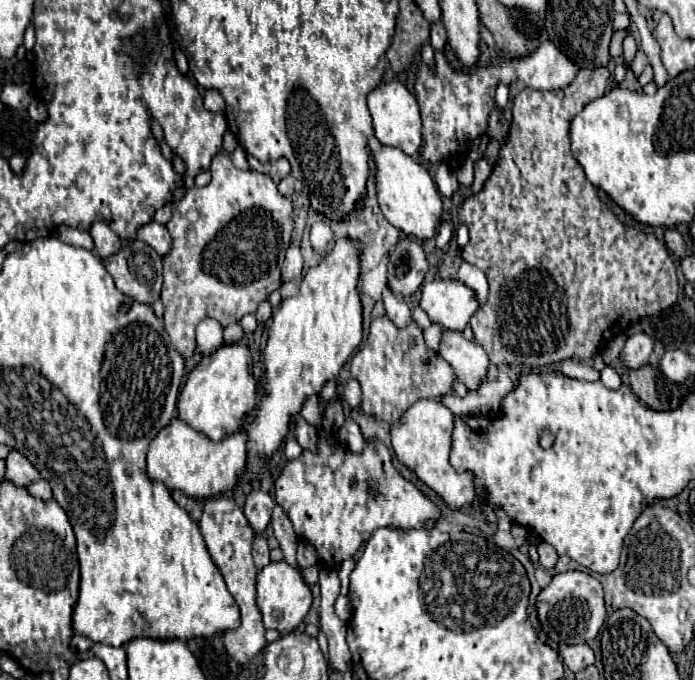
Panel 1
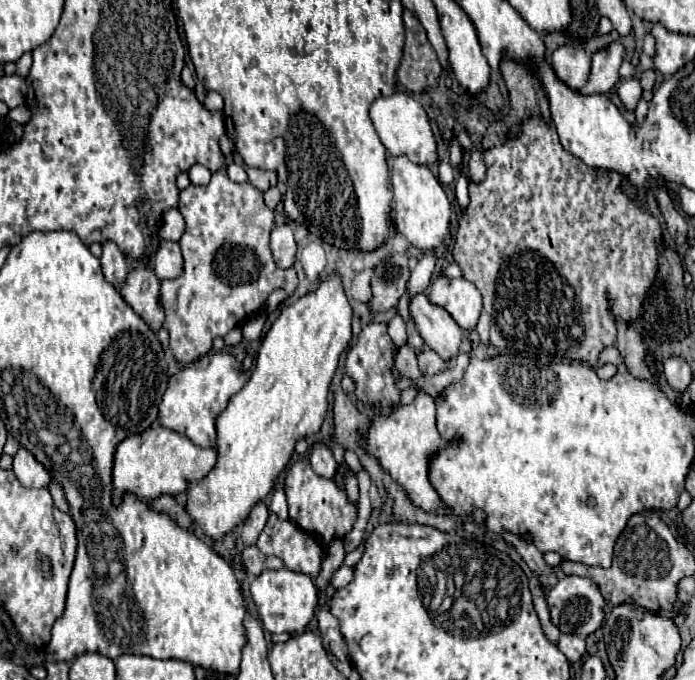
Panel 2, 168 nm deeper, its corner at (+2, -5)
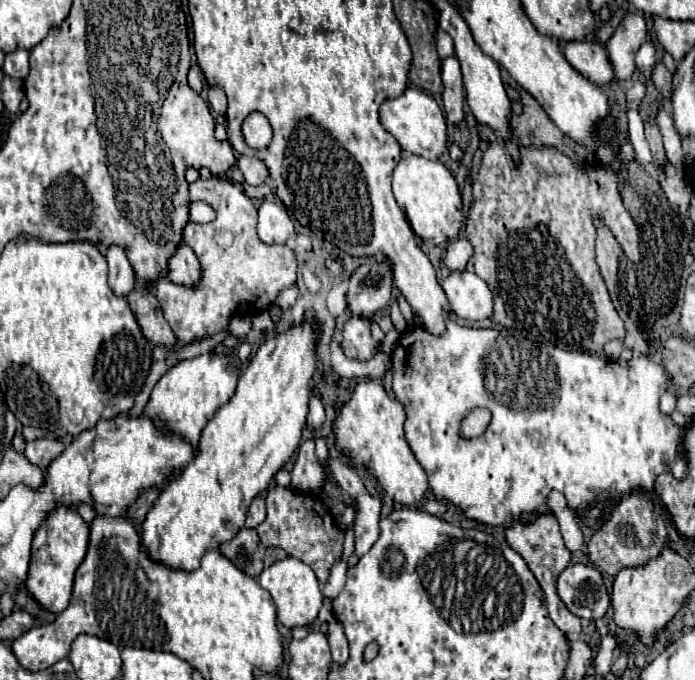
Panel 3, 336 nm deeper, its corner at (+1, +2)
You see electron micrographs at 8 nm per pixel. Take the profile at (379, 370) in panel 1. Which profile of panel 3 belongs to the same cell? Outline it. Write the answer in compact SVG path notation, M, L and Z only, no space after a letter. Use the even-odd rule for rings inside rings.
M351 317L343 327L341 349L345 357L367 361L375 355L375 341L369 331L369 321L361 317Z

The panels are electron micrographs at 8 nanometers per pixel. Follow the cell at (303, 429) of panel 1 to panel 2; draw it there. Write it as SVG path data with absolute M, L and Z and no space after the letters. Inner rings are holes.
M314 444L310 448L308 460L310 460L310 464L312 464L312 468L314 468L314 472L318 476L334 478L334 474L336 474L336 460L332 456L332 450L326 444Z

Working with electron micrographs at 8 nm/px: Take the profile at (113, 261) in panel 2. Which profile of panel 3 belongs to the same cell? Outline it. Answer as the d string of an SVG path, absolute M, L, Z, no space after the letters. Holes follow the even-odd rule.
M117 245L109 247L107 253L107 263L109 263L109 285L119 297L127 297L131 289L135 289L135 273L131 269L131 263L125 255L125 251Z

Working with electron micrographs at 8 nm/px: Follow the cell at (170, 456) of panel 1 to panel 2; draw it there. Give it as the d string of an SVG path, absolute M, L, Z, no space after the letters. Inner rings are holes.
M154 424L154 428L126 438L114 454L114 502L122 498L124 492L134 492L144 500L154 500L162 494L184 494L188 484L194 480L204 480L218 462L218 452L214 448L198 448L186 436Z

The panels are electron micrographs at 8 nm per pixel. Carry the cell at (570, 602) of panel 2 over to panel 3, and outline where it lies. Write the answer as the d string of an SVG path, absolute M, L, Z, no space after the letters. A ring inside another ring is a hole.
M573 563L557 581L557 593L567 609L581 619L601 619L611 603L601 571L593 565Z

